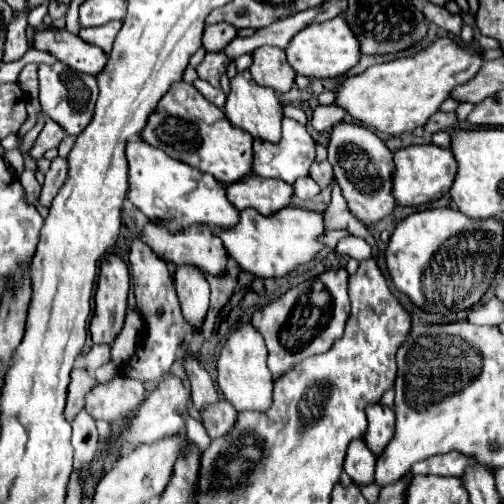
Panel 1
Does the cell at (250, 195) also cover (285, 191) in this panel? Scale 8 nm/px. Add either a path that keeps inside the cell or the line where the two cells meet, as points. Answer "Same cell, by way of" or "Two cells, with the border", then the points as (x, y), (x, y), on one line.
Same cell, by way of (266, 190)

